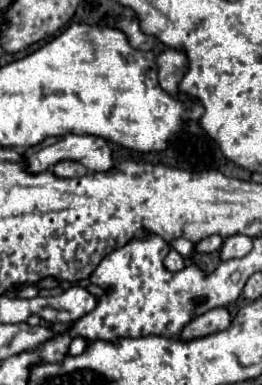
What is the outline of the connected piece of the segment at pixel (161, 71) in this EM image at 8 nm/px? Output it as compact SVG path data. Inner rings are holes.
M166 49L164 53L158 55L156 59L158 63L158 81L160 87L170 93L172 97L178 95L178 83L186 73L186 57L182 51L176 49Z

